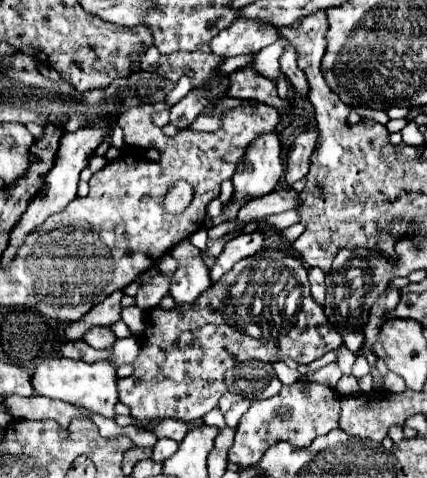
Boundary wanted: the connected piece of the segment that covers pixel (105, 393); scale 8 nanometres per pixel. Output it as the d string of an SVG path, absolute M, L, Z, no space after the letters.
M44 359L36 367L34 377L32 377L32 385L38 395L86 407L108 419L116 417L116 411L114 411L114 405L118 403L116 383L118 383L116 367L106 359L90 363L90 365L84 361L70 361L70 359Z

